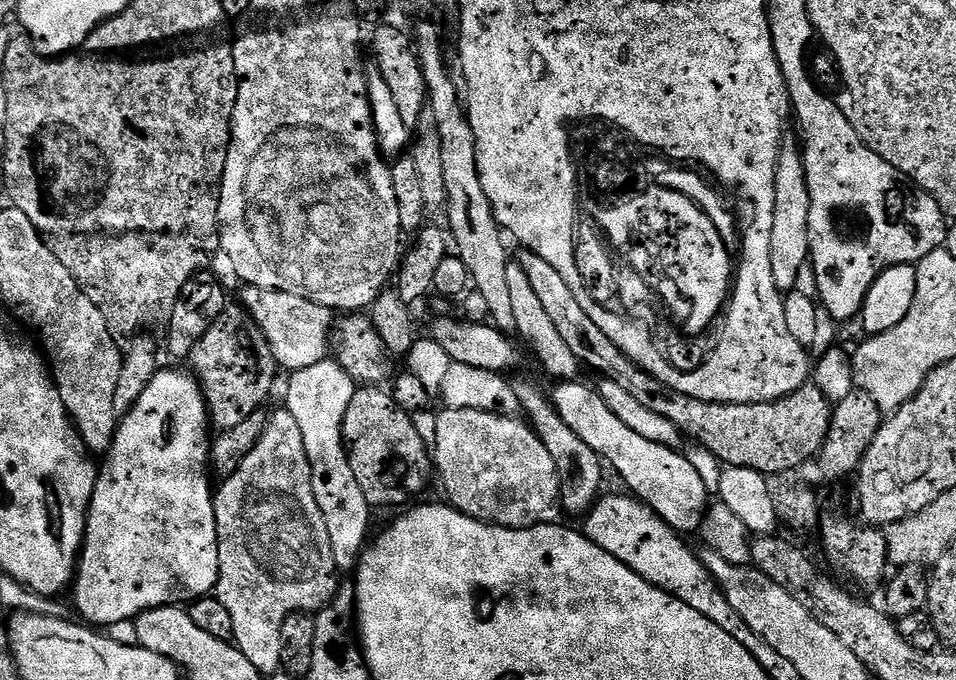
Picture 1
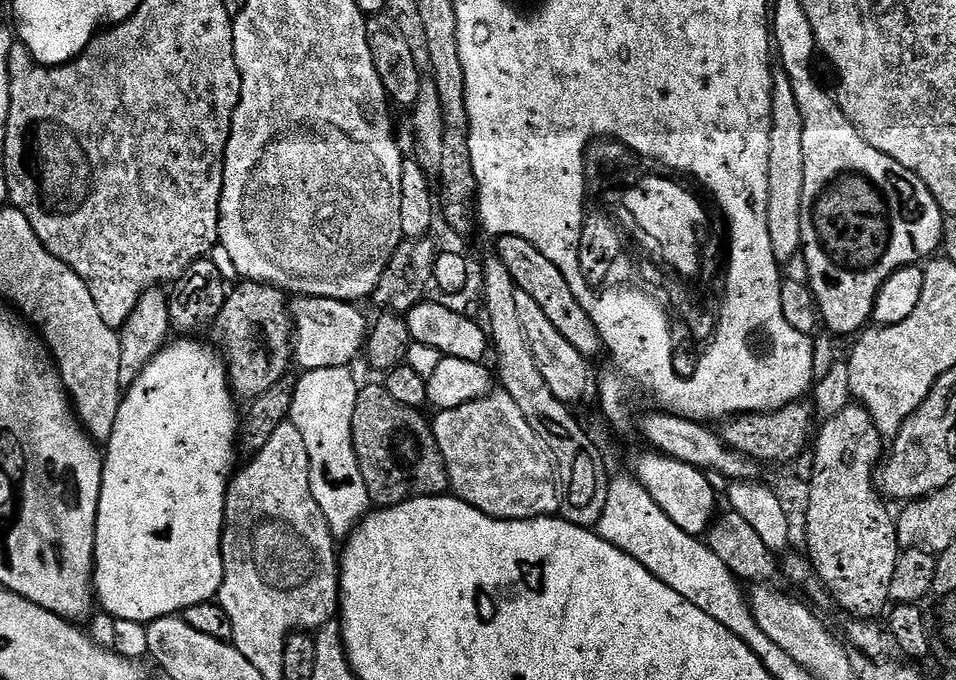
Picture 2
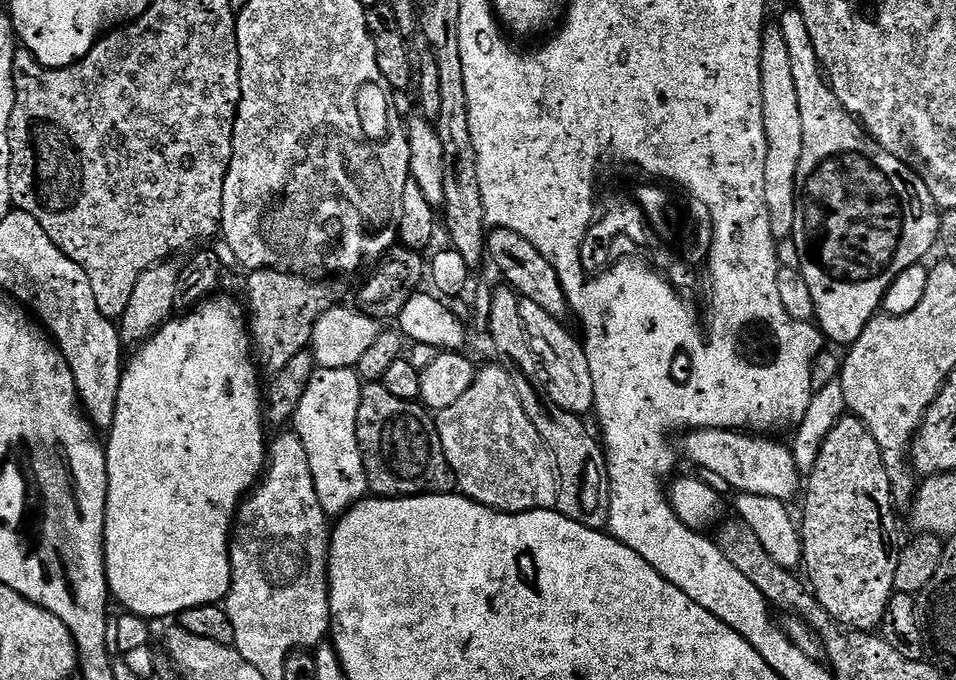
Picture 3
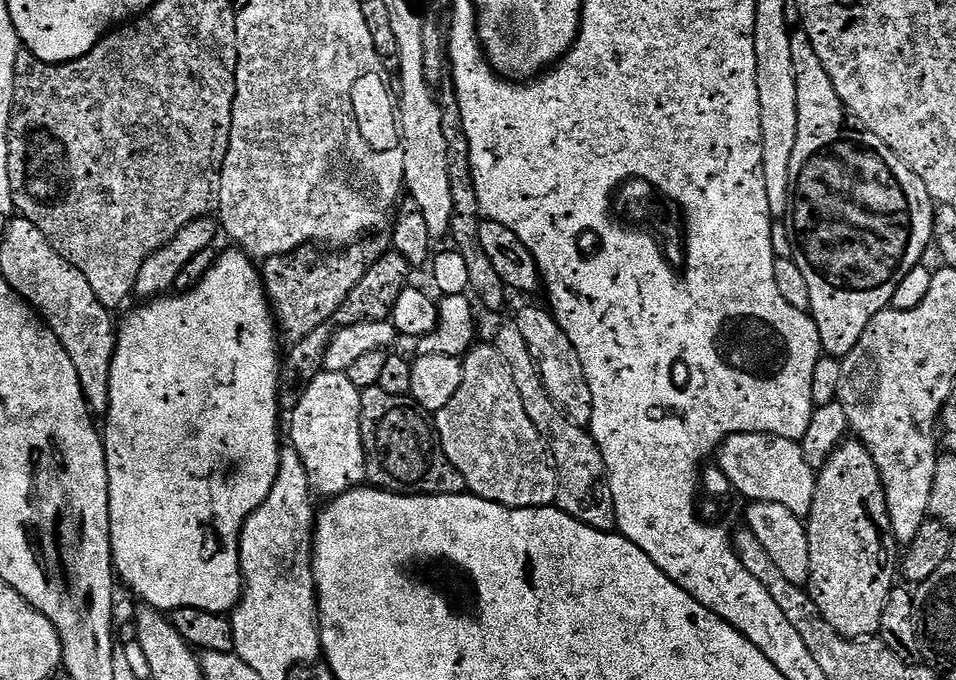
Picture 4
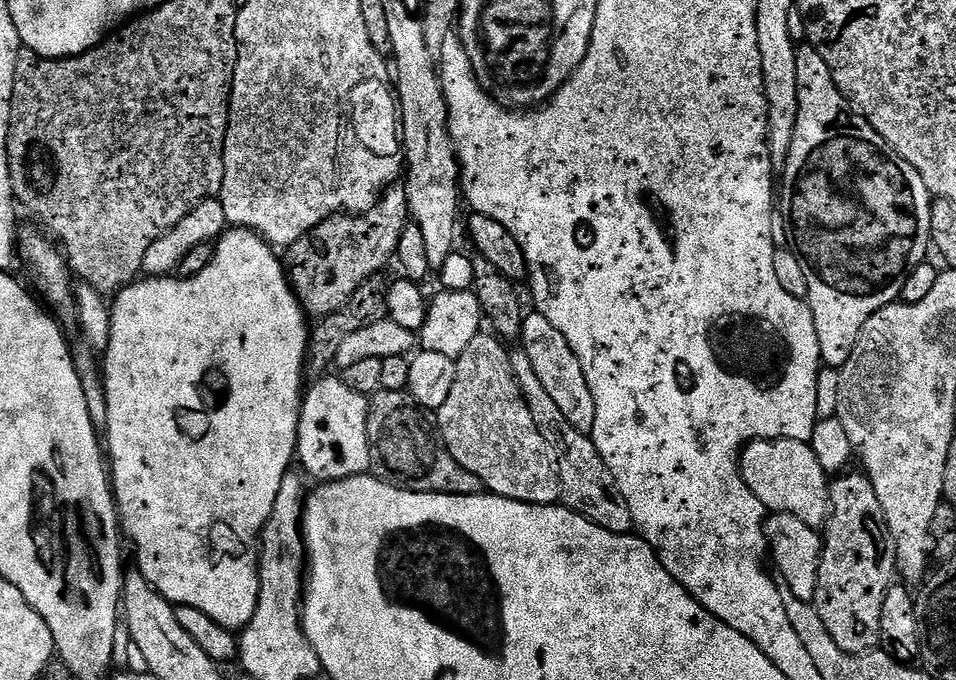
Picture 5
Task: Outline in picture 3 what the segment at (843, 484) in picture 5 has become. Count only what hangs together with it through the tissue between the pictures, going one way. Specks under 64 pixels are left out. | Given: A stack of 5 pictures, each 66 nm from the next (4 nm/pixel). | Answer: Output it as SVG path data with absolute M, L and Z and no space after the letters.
M845 414L841 420L837 422L837 425L834 426L830 434L826 435L826 440L822 444L822 450L818 456L818 460L814 463L811 475L807 477L806 491L803 493L803 496L804 517L799 517L798 527L800 529L800 537L804 543L804 563L802 568L803 571L808 571L806 580L811 587L812 593L816 595L818 602L822 602L822 610L826 610L826 614L830 614L830 618L837 620L843 627L865 634L879 629L882 618L886 614L886 606L890 602L890 598L894 591L894 566L896 565L896 558L898 555L895 512L897 509L894 507L892 483L890 482L890 474L884 465L882 450L878 446L878 442L874 442L874 436L870 434L870 430L866 430L866 426L858 417L851 414Z

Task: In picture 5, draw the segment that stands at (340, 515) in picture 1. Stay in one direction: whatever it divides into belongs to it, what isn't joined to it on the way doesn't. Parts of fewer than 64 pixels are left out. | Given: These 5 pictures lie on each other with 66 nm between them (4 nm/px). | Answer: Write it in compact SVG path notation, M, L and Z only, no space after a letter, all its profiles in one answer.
M332 374L317 379L316 384L303 393L300 406L300 425L296 439L296 456L316 482L345 480L348 476L363 476L371 469L370 442L368 441L368 402L369 397L358 394L358 390L350 390L342 378L336 380Z

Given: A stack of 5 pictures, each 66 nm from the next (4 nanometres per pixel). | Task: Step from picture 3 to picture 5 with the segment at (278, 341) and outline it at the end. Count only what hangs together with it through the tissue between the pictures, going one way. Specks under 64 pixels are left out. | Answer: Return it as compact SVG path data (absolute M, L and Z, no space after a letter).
M396 182L384 189L380 200L373 208L363 214L337 214L322 221L314 230L310 230L298 242L288 245L282 256L282 263L288 274L288 282L292 285L293 292L300 299L305 313L309 317L319 318L326 314L334 314L362 282L371 276L379 276L388 263L393 263L402 232L410 223L408 214L408 190L403 183Z

